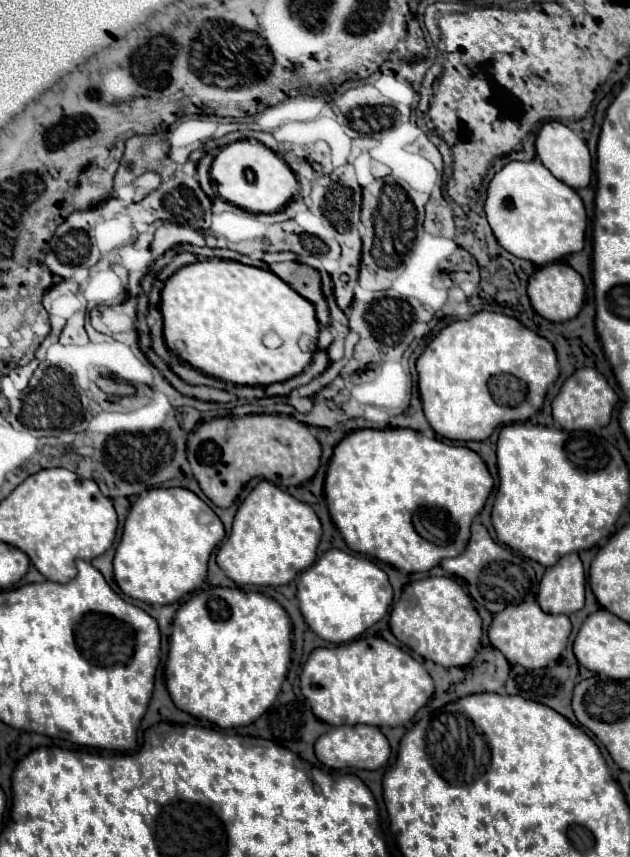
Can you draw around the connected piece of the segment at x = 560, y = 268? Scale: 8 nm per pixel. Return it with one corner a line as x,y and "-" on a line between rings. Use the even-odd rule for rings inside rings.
554,262
538,268
528,280
528,298
532,308
550,322
568,322
578,316
584,302
584,282
582,276
570,268
566,262

